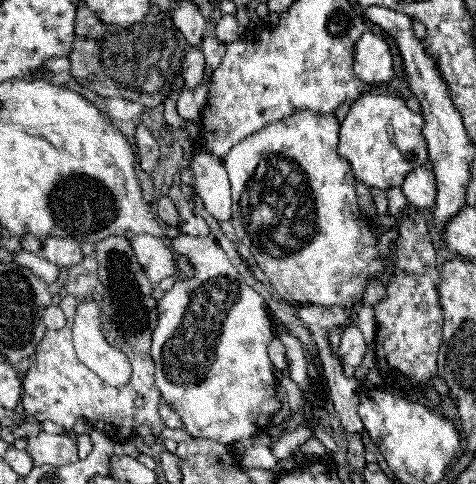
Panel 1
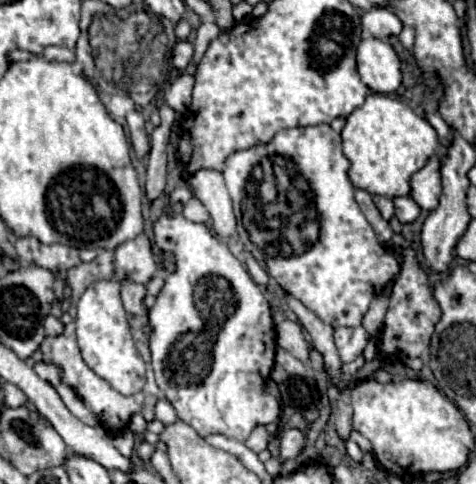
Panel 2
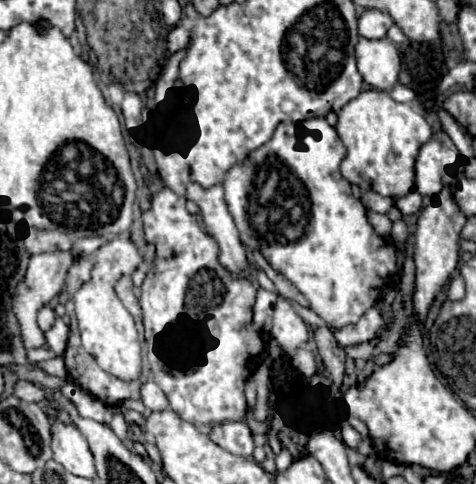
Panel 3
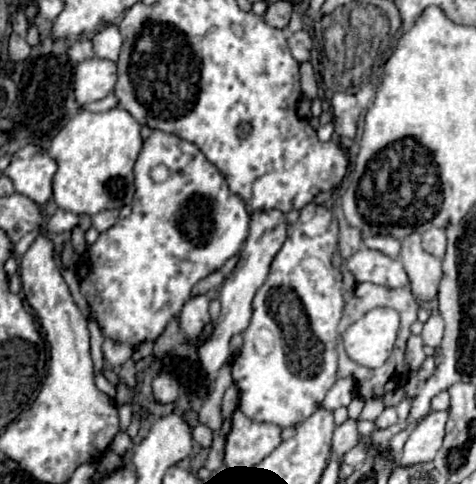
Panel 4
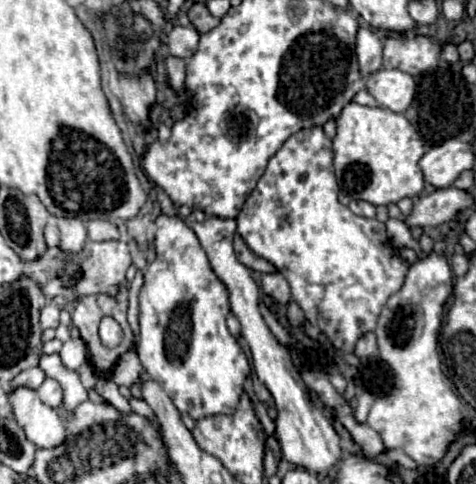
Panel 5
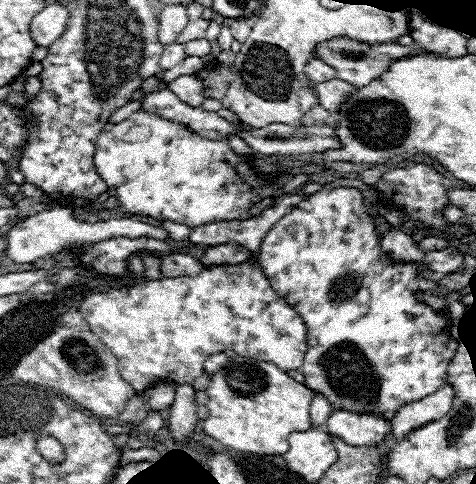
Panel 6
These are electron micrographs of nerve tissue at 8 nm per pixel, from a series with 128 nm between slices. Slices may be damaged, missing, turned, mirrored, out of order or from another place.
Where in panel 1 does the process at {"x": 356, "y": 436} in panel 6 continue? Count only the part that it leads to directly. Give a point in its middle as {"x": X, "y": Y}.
{"x": 450, "y": 152}

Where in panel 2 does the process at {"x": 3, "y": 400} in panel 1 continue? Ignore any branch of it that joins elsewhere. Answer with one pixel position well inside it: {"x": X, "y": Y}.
{"x": 13, "y": 398}

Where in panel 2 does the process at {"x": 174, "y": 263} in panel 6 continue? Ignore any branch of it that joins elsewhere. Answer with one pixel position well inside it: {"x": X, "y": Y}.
{"x": 289, "y": 336}

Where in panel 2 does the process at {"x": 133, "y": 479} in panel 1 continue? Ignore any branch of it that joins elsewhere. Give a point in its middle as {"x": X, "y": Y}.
{"x": 91, "y": 443}

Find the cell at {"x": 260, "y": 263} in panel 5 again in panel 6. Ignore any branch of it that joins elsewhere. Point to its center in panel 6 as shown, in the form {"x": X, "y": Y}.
{"x": 227, "y": 254}

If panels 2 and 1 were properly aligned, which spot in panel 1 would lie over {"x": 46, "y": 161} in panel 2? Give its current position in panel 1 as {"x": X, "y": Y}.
{"x": 44, "y": 154}

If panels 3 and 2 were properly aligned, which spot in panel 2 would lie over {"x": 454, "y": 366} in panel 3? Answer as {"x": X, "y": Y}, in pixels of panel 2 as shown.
{"x": 456, "y": 376}

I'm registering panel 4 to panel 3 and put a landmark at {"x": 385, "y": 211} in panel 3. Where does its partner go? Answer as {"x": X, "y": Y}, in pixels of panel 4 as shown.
{"x": 94, "y": 224}

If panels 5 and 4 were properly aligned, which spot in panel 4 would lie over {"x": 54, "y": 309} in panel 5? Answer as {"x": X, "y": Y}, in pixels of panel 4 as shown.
{"x": 434, "y": 318}

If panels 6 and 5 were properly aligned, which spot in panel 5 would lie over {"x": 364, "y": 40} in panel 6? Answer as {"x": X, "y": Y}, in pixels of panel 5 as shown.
{"x": 2, "y": 204}

